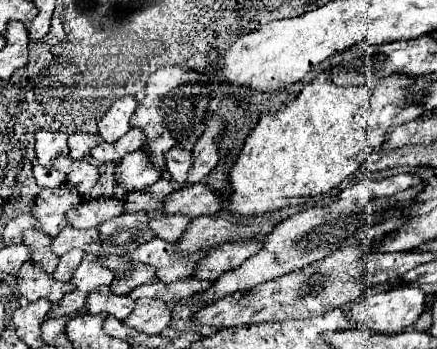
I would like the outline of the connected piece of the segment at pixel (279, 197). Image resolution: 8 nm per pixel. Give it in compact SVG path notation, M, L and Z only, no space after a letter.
M329 71L321 73L303 91L281 111L265 113L251 135L245 139L241 149L241 157L229 171L229 211L235 217L249 217L261 213L273 213L275 209L285 207L285 199L289 197L313 197L323 195L335 189L343 179L353 175L359 169L359 153L363 151L377 151L385 133L393 125L401 125L405 121L413 121L421 115L421 105L407 105L405 103L405 89L409 89L413 77L387 77L380 79L373 89L367 87L337 87L331 85Z

